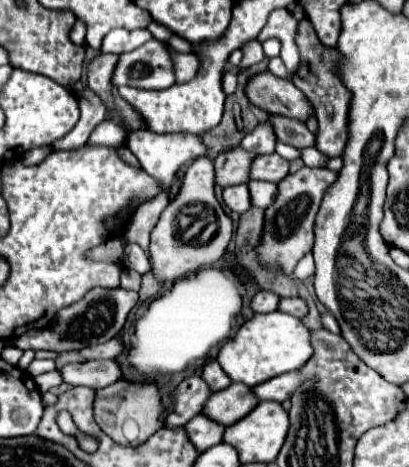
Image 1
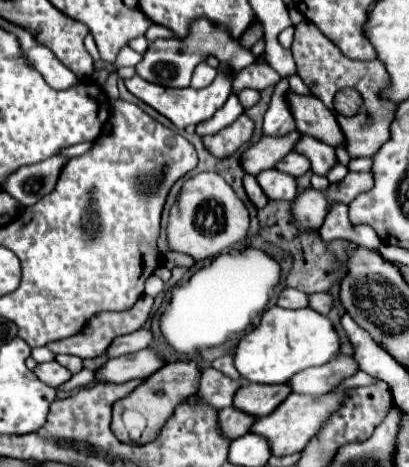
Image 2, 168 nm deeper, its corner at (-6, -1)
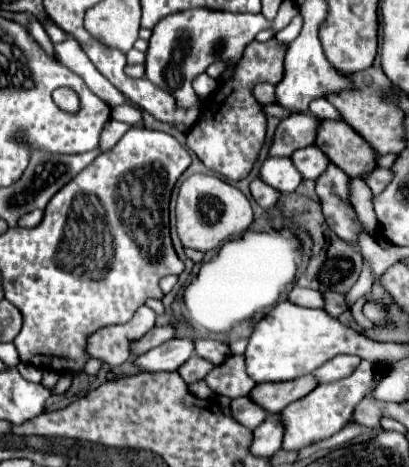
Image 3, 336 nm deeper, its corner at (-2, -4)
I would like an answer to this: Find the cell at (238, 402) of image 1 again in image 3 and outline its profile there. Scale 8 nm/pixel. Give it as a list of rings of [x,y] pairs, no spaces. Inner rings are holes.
[[[304,375],[288,383],[260,383],[250,391],[250,399],[270,415],[276,415],[292,401],[298,401],[308,395],[314,387],[316,379],[312,379],[312,375]]]

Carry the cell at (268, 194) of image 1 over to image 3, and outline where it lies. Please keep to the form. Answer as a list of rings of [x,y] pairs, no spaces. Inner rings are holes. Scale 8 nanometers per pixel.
[[[266,159],[260,167],[260,179],[280,193],[292,193],[300,185],[302,177],[292,167],[290,159]]]

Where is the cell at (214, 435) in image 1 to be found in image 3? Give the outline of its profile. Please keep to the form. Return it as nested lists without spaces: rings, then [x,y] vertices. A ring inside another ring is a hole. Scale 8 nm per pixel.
[[[248,397],[234,399],[230,403],[230,409],[232,409],[232,419],[238,421],[240,425],[248,427],[250,431],[254,431],[258,425],[262,425],[268,419],[268,413],[262,407],[258,407],[256,403],[252,403]]]

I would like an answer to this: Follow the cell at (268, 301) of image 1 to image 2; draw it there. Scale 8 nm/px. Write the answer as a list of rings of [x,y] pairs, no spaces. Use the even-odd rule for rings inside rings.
[[[286,288],[278,298],[278,306],[282,306],[282,308],[304,308],[304,306],[308,306],[308,294],[304,294],[296,288]]]

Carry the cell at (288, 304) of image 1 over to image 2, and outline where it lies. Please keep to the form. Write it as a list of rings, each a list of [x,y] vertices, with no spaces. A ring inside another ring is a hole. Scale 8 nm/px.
[[[320,292],[320,294],[312,294],[310,296],[310,308],[314,308],[316,312],[328,314],[332,304],[334,304],[334,298],[328,292]]]

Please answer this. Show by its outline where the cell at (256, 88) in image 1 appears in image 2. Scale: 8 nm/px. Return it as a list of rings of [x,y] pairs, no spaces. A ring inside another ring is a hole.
[[[290,96],[292,114],[296,118],[296,128],[332,148],[346,146],[344,134],[338,126],[336,116],[318,100],[312,96]]]

